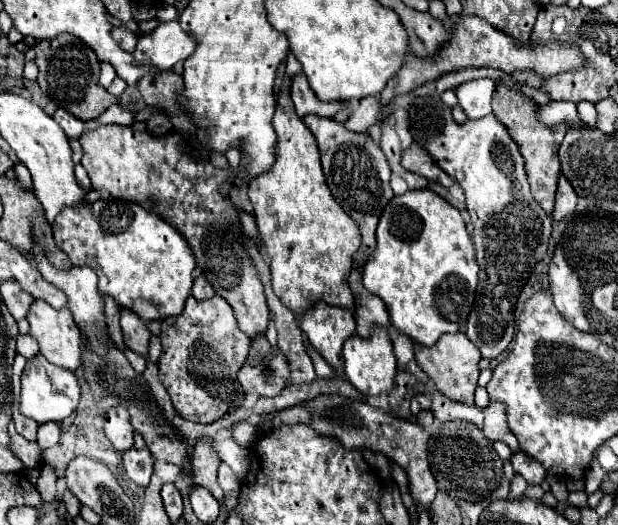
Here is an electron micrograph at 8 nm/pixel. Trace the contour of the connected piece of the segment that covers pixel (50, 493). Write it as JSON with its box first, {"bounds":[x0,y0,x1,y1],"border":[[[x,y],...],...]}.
{"bounds":[37,466,57,504],"border":[[[41,466],[41,476],[37,480],[37,490],[43,498],[45,504],[55,504],[57,502],[57,488],[55,488],[57,476],[49,466]]]}

